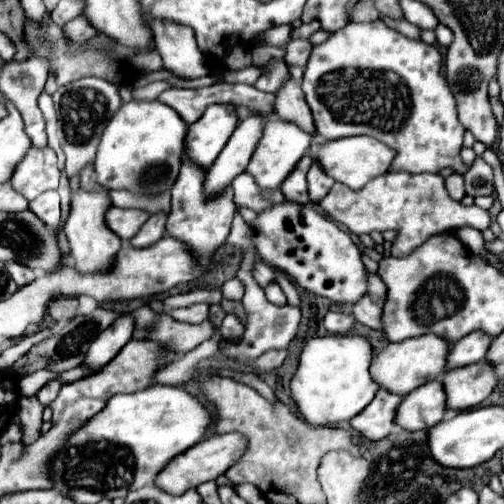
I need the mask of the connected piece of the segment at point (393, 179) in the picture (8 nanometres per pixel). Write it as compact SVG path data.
M388 172L370 180L360 190L350 190L346 184L334 184L332 190L318 202L318 206L338 224L344 224L354 234L370 234L374 230L394 230L396 238L392 242L392 254L404 256L424 244L434 234L444 234L448 230L458 230L462 226L472 226L484 230L490 226L490 216L478 206L462 206L448 196L444 188L444 178L440 174L424 172Z

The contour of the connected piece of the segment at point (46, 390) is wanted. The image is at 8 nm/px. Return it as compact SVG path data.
M50 380L40 392L38 392L38 400L42 400L42 404L44 406L48 406L48 402L50 400L54 400L56 396L58 396L58 392L60 392L60 388L62 388L62 380Z

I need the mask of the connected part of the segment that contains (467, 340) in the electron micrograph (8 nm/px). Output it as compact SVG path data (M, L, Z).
M472 332L470 336L464 336L456 344L452 344L446 356L446 370L464 368L480 362L486 356L490 342L492 342L490 336L482 336L482 332Z

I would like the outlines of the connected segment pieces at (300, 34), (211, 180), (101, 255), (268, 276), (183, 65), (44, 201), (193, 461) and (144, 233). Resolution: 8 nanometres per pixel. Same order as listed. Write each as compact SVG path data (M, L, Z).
M312 22L312 24L302 24L300 28L294 28L290 32L290 38L288 40L294 40L294 38L308 38L312 32L316 32L320 28L318 22Z
M250 116L240 126L236 126L234 134L230 136L220 156L206 170L206 180L204 180L206 196L214 198L222 194L222 190L226 190L232 184L232 180L246 170L248 160L260 140L262 128L264 120L260 116Z
M84 188L74 190L70 202L70 214L64 224L64 234L70 244L70 256L80 272L106 270L114 262L114 256L122 240L106 226L106 210L112 206L108 192L88 192Z
M254 262L254 268L252 268L252 276L256 278L256 282L260 286L266 286L268 282L274 282L274 268L268 266L266 262Z
M156 20L152 22L152 32L164 70L186 80L210 74L209 62L198 50L194 32L190 28Z
M48 190L38 196L38 200L32 200L28 206L40 220L46 222L46 226L52 232L58 232L60 228L60 196L56 190Z
M214 434L198 444L194 444L194 448L182 452L182 456L174 456L174 460L170 460L170 464L166 464L166 468L162 468L162 472L158 472L154 484L158 488L162 488L168 494L182 494L190 488L196 488L198 484L204 484L208 480L216 480L220 474L224 474L244 452L246 440L240 434Z
M158 212L158 214L152 214L144 226L140 228L140 232L130 240L130 244L134 244L136 248L144 248L144 246L150 246L154 242L158 242L162 236L164 236L164 224L166 224L166 212Z

